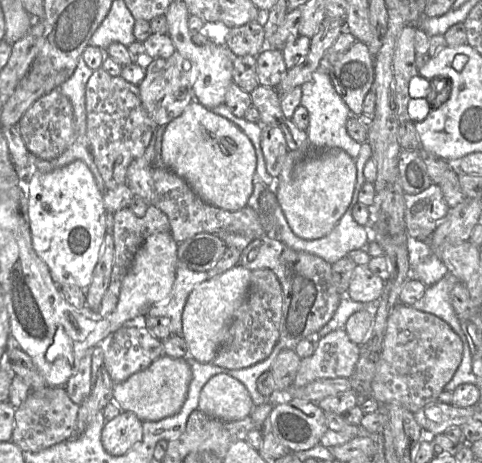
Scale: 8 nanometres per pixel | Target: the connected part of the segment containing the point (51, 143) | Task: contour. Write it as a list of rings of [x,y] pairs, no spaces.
[[[59,88],[37,99],[22,115],[17,128],[27,150],[43,160],[61,156],[74,142],[73,109],[69,99]]]

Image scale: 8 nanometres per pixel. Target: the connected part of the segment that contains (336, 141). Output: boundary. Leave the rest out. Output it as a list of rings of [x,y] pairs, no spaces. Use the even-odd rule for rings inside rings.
[[[317,69],[312,73],[310,79],[301,85],[301,88],[301,105],[309,113],[307,135],[310,145],[341,148],[353,159],[356,159],[359,156],[362,144],[351,138],[347,132],[346,123],[352,113],[333,87],[329,73]]]

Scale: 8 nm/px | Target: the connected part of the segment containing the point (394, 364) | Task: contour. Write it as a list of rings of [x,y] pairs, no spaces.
[[[396,304],[387,320],[383,350],[372,382],[372,396],[382,406],[399,404],[412,413],[437,401],[458,369],[463,345],[439,317],[412,306]]]

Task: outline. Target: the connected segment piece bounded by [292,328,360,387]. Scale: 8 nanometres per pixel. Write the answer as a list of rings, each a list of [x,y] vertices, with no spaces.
[[[344,328],[320,338],[314,353],[301,359],[292,387],[302,387],[319,379],[349,378],[356,367],[360,346],[352,342]]]

